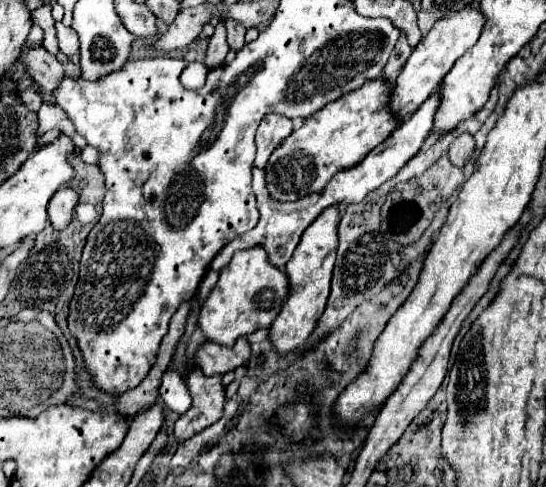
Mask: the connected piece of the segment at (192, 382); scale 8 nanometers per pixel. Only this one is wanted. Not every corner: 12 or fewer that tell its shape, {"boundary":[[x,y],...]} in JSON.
{"boundary":[[199,367],[187,375],[193,405],[177,419],[181,441],[219,421],[221,377]]}

